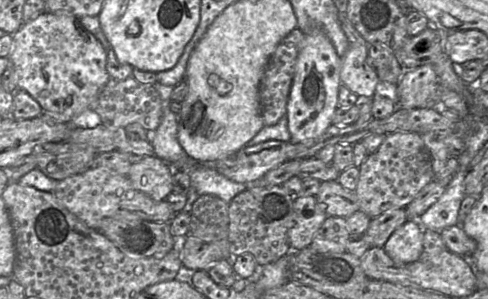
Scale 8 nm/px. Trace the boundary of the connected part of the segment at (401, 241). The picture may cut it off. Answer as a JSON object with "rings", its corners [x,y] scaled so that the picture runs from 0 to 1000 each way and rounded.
{"rings":[[[836,736],[814,763],[787,819],[789,843],[814,883],[838,883],[865,849],[867,759],[855,736]]]}

